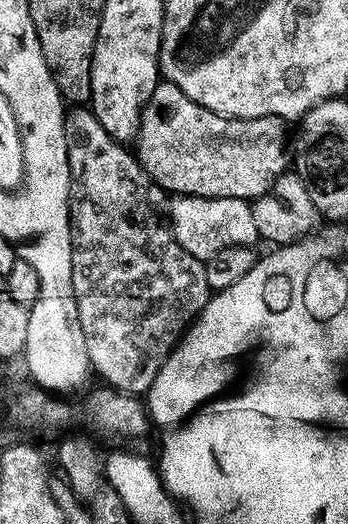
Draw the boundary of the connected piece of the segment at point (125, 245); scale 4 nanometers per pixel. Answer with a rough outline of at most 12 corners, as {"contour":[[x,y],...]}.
{"contour":[[65,115],[94,375],[145,394],[213,295],[169,196]]}

